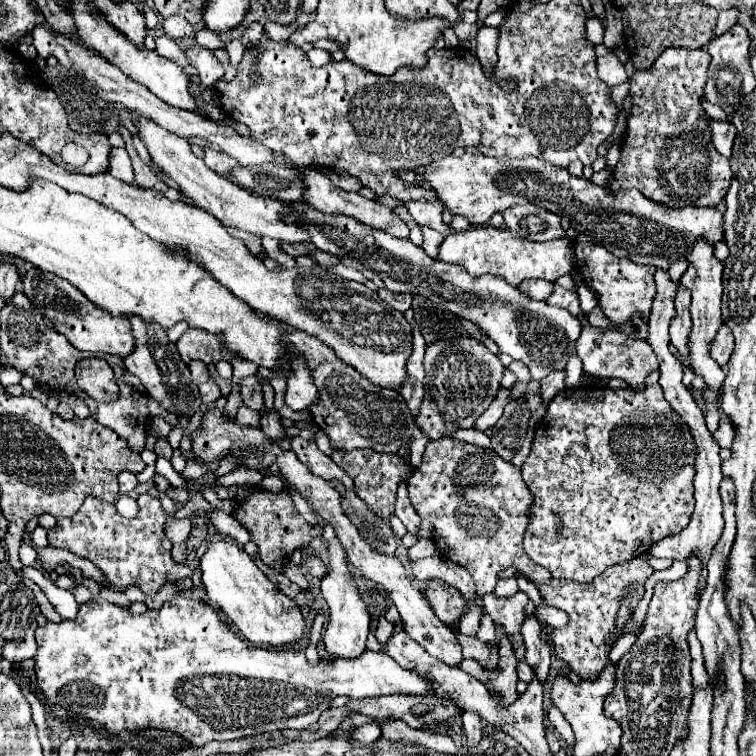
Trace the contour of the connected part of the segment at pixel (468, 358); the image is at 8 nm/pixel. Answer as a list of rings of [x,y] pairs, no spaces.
[[[473,337],[429,345],[425,353],[425,395],[417,417],[421,433],[429,441],[437,441],[457,429],[471,429],[475,419],[493,403],[503,369],[499,357]]]

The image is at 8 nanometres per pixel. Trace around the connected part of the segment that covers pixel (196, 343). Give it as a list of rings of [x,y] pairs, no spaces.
[[[187,329],[181,339],[175,343],[181,359],[189,365],[191,361],[201,361],[205,365],[213,365],[221,359],[221,339],[217,335],[209,335],[201,329]]]

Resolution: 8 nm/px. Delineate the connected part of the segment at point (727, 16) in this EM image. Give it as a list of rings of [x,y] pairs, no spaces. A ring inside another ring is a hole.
[[[729,9],[729,11],[721,11],[721,13],[719,13],[719,23],[717,23],[715,29],[713,29],[713,31],[715,31],[713,37],[727,33],[735,23],[737,23],[737,13],[735,13],[733,9]]]

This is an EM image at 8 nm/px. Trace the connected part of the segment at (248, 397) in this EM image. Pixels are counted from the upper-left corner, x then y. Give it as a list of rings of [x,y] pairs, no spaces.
[[[247,377],[241,383],[241,395],[243,395],[243,403],[253,409],[253,411],[261,411],[263,405],[263,391],[261,391],[261,383],[257,377]]]

